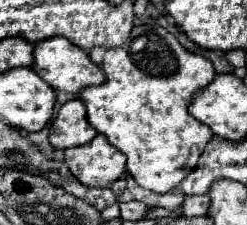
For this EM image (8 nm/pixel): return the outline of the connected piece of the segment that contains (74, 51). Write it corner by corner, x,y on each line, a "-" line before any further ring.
45,39
43,43
35,45
35,63
31,67
35,73
39,73
55,91
71,91
71,93
81,93
85,87
91,85
101,85
105,83
105,73
99,69
99,65
91,63
91,57
87,51
75,47
67,39

